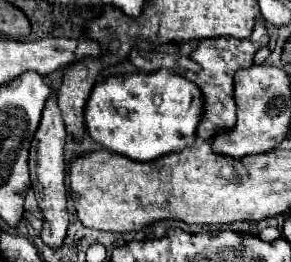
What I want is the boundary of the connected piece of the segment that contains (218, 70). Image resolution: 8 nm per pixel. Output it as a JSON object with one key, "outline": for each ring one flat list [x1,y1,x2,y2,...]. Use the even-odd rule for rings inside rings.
{"outline":[[258,18,254,32,250,38,238,40,238,38,230,38,230,36,220,36,218,40,200,40,198,46,194,48,194,52,190,54,190,58,194,62,198,62,202,66,200,72,186,72,186,78,190,78,202,92,202,100,204,100,204,112,202,118,198,122,196,128,196,136,202,140,210,140,214,136,216,130,220,128,232,128,232,124,236,122,236,104,234,104,234,74,240,68,248,68,254,64,254,54,268,46,268,30,266,30,266,20]]}

